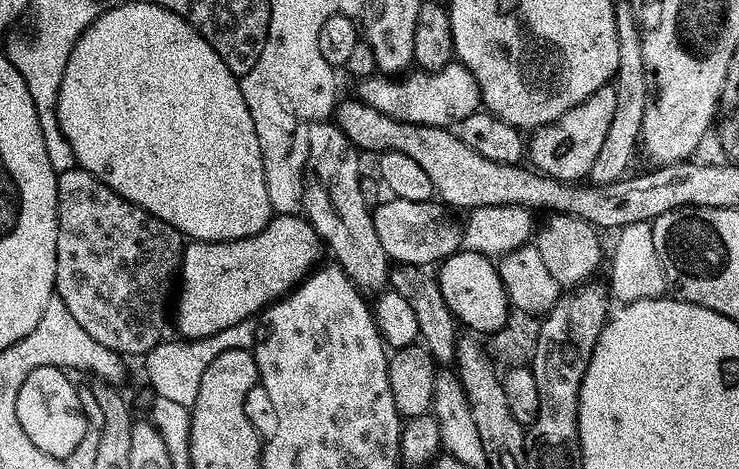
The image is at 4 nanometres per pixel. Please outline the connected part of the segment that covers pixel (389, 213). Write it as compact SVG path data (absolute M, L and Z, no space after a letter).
M395 198L381 199L371 209L374 230L378 230L378 239L382 241L382 250L386 250L389 261L400 266L433 266L439 265L448 256L461 251L462 228L456 225L443 203L423 200L406 202Z

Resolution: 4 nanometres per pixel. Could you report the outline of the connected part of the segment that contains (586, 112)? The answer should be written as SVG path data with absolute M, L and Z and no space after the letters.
M607 84L590 94L590 98L586 98L582 104L562 114L562 118L531 133L532 140L530 136L530 143L526 148L527 159L532 159L531 167L560 181L583 181L590 166L594 166L594 158L598 158L598 149L601 148L606 133L610 131L613 118L614 90L612 84Z

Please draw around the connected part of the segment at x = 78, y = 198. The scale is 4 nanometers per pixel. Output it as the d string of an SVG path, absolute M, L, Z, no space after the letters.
M71 166L65 172L61 171L56 178L56 217L58 218L58 242L56 243L56 290L55 295L60 296L66 304L75 321L94 338L95 342L101 343L122 355L124 358L130 356L143 357L145 353L159 344L164 332L164 311L168 308L168 295L173 295L174 281L177 279L181 263L184 258L186 247L185 236L174 226L154 218L146 210L134 206L126 198L122 198L110 186L106 186L94 174L90 174L84 168Z

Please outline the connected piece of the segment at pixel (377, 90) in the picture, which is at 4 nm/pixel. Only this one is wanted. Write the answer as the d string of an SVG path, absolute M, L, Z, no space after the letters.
M453 62L442 66L436 72L425 72L423 70L412 70L399 78L393 78L388 74L373 74L359 81L360 92L358 99L362 103L381 111L384 115L396 119L402 123L425 124L426 126L451 129L454 124L463 125L471 121L476 111L481 111L482 101L480 99L480 87L474 78L474 74L462 63Z

